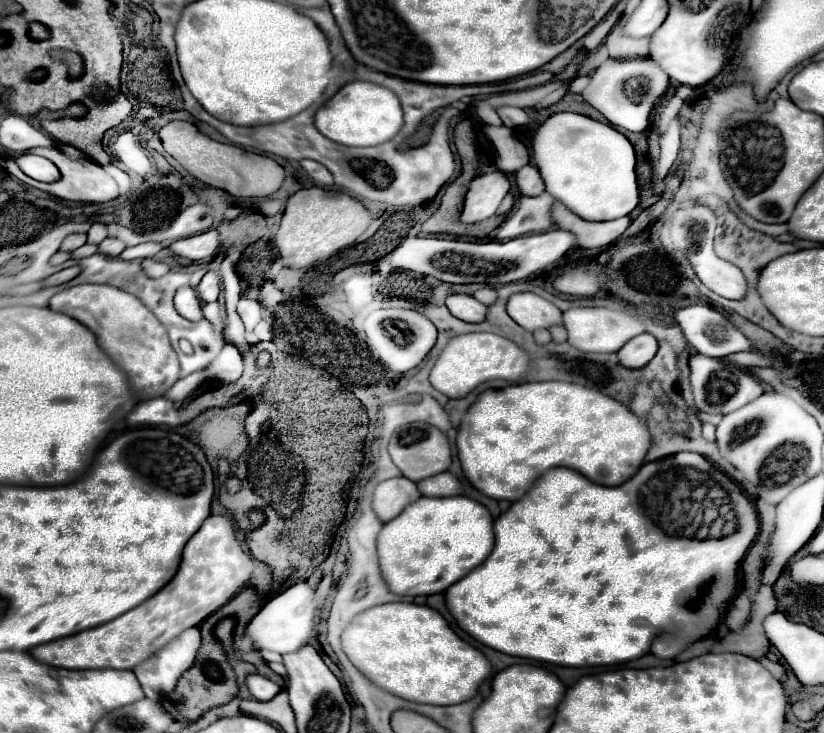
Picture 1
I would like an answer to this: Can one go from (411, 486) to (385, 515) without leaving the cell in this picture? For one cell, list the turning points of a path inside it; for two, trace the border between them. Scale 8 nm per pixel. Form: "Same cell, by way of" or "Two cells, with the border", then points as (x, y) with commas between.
Same cell, by way of (392, 496)

